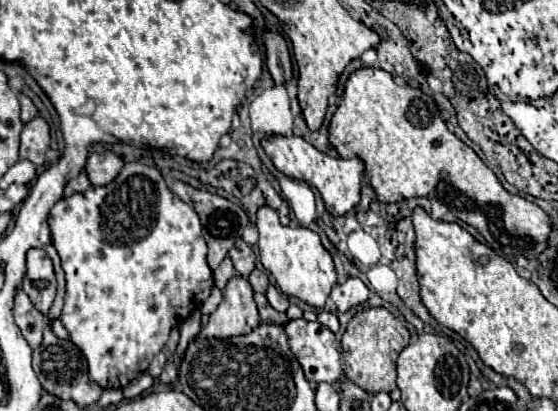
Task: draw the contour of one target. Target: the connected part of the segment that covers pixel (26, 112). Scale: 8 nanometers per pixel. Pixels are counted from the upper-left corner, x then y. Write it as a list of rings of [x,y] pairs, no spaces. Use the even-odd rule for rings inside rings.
[[[23,94],[19,96],[19,102],[21,107],[20,111],[21,120],[22,122],[25,122],[25,124],[27,124],[29,120],[33,120],[33,118],[35,118],[35,116],[38,115],[37,108],[33,106],[33,102],[31,102],[31,100],[27,98],[27,96],[23,96]]]

